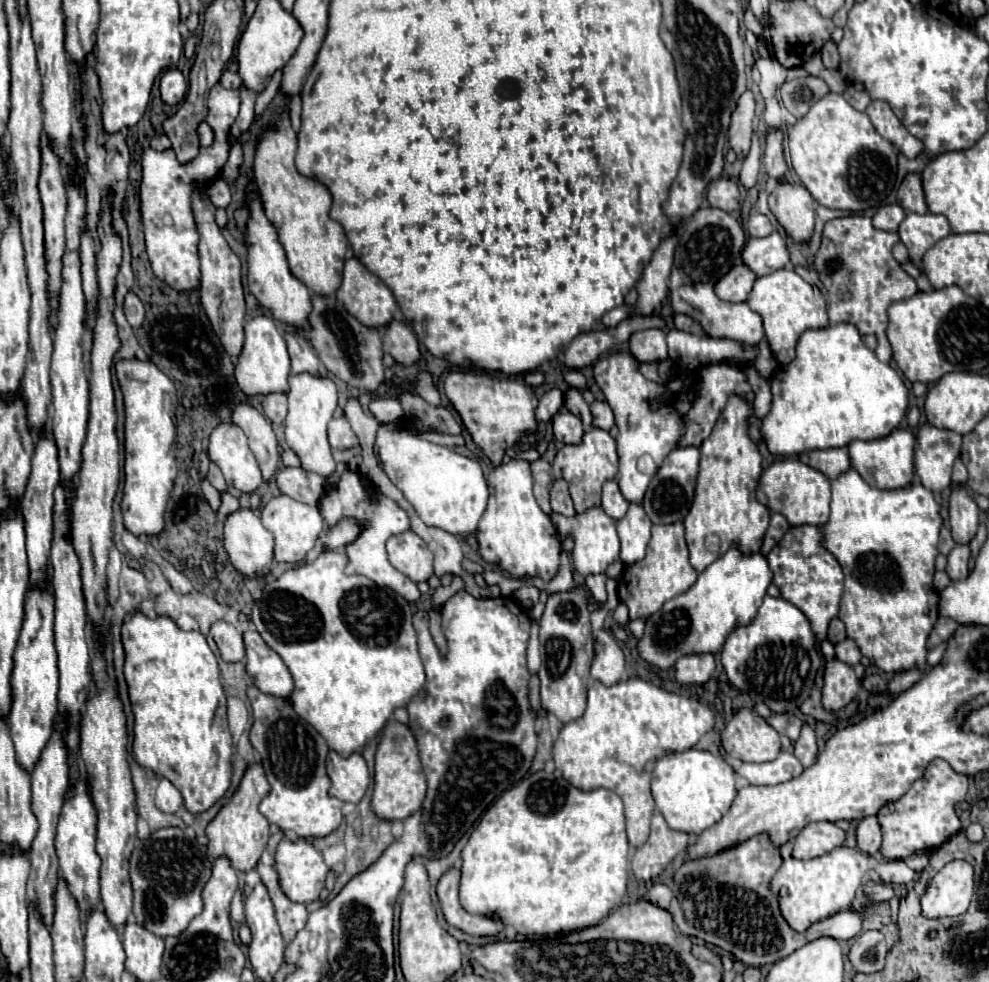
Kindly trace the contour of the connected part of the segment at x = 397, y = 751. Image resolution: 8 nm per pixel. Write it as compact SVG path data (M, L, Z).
M392 719L378 743L376 749L376 773L374 773L374 793L372 809L378 817L384 819L406 819L408 815L420 811L420 805L426 797L426 777L422 771L416 739L408 725Z

